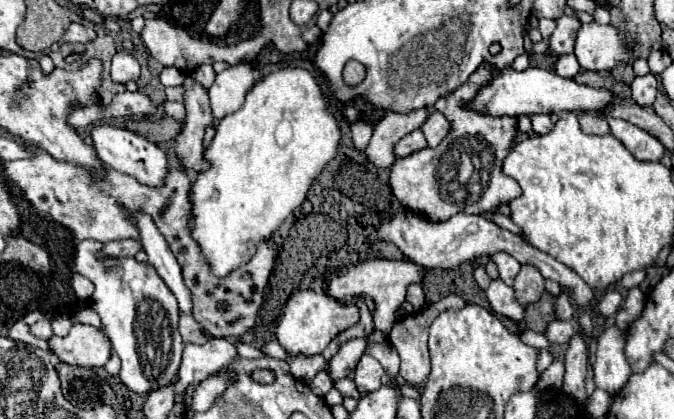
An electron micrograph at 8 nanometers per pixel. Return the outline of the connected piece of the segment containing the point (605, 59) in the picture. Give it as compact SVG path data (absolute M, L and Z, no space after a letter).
M582 24L574 42L574 56L582 70L612 72L618 64L630 64L636 40L628 32L618 30L612 24Z

